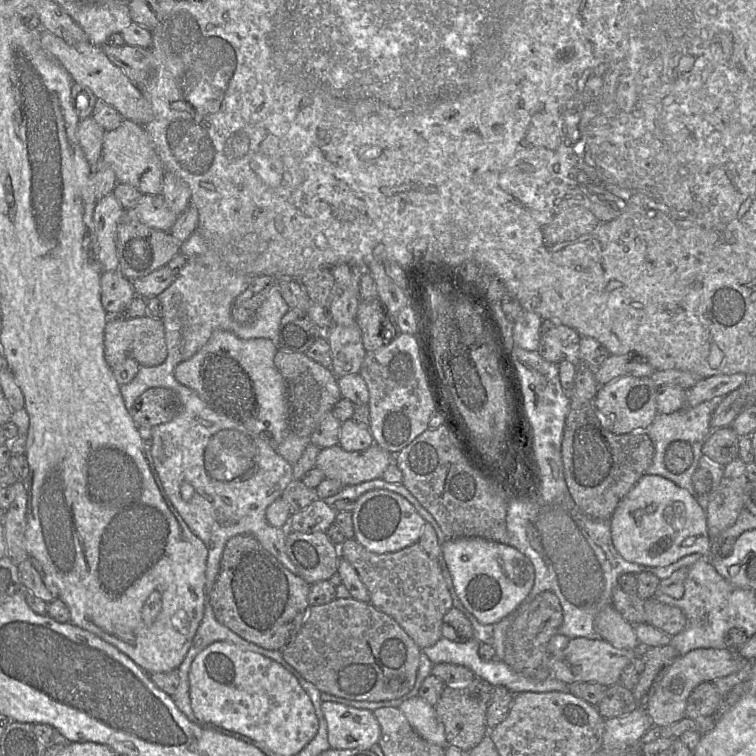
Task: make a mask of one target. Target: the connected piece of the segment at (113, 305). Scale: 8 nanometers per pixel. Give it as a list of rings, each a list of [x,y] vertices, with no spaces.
[[[120,271],[102,272],[101,303],[106,313],[122,311],[135,296],[133,282]]]

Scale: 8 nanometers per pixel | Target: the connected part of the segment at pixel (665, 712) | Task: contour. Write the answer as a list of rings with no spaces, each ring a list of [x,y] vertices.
[[[700,648],[680,655],[668,667],[645,706],[653,725],[668,726],[686,717],[687,699],[694,688],[703,682],[711,682],[737,672],[747,661],[738,651],[730,649]]]

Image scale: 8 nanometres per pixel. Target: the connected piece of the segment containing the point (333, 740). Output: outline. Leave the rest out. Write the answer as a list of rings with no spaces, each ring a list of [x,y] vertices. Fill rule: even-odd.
[[[323,702],[321,710],[327,723],[328,742],[332,749],[370,749],[380,738],[380,724],[374,712],[336,702]]]

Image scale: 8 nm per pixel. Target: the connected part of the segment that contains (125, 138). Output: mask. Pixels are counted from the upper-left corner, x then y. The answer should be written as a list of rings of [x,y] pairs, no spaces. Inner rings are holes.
[[[123,120],[116,129],[105,131],[101,159],[113,169],[118,183],[133,186],[143,195],[162,193],[165,169],[143,125]]]

